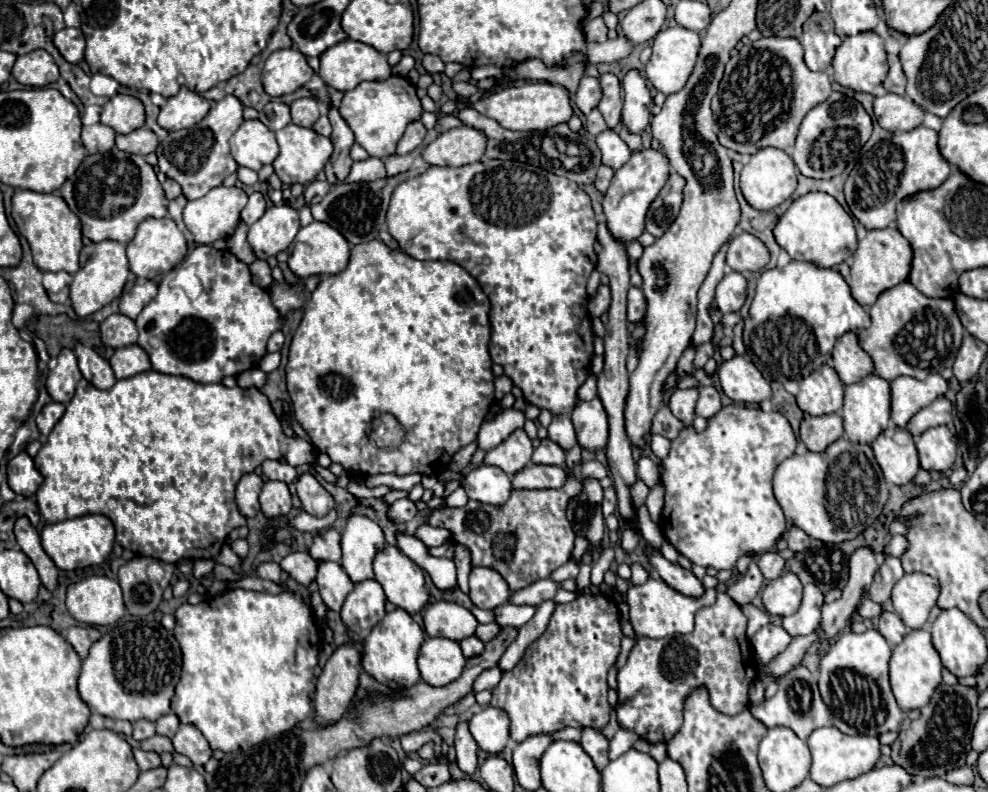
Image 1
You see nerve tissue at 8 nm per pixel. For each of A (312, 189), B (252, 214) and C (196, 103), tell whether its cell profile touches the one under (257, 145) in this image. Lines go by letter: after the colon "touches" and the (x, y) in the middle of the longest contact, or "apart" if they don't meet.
A: apart
B: apart
C: apart

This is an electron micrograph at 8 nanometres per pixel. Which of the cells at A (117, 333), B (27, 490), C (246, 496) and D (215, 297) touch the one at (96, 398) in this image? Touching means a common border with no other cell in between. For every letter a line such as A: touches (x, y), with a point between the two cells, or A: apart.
A: apart
B: touches (40, 474)
C: touches (234, 494)
D: touches (184, 377)

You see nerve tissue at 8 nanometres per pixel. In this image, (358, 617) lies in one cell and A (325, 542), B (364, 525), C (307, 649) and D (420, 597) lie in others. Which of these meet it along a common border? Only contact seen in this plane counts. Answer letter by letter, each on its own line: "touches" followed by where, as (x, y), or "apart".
A: apart
B: touches (364, 579)
C: apart
D: touches (381, 587)

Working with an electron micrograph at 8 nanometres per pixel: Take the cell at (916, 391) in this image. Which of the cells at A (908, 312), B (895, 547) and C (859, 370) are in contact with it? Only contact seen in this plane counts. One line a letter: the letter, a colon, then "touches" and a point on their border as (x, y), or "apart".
A: touches (914, 377)
B: apart
C: apart

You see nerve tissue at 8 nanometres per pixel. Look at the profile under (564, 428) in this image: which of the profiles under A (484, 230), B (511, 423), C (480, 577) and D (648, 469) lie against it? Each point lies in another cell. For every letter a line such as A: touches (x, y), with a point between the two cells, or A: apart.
A: touches (562, 414)
B: apart
C: apart
D: apart

